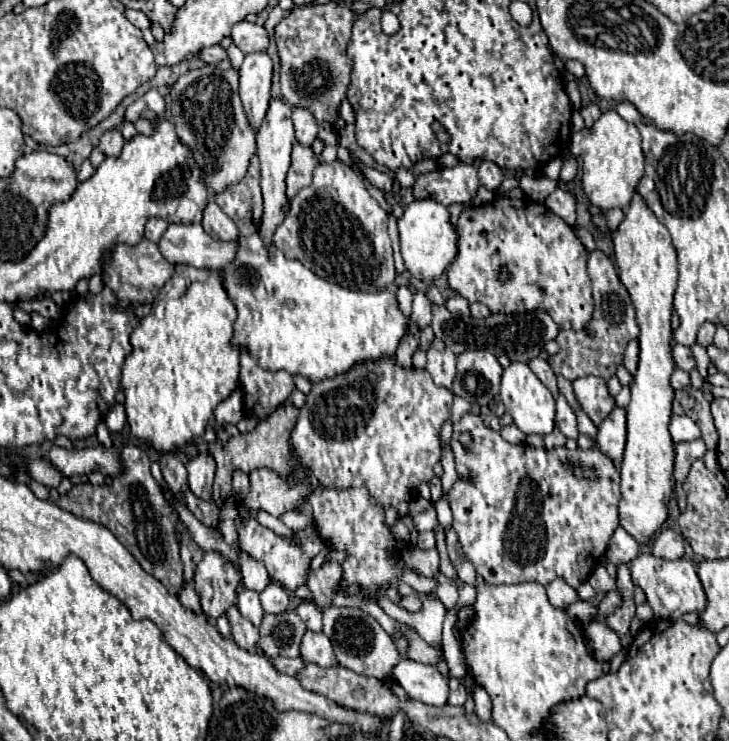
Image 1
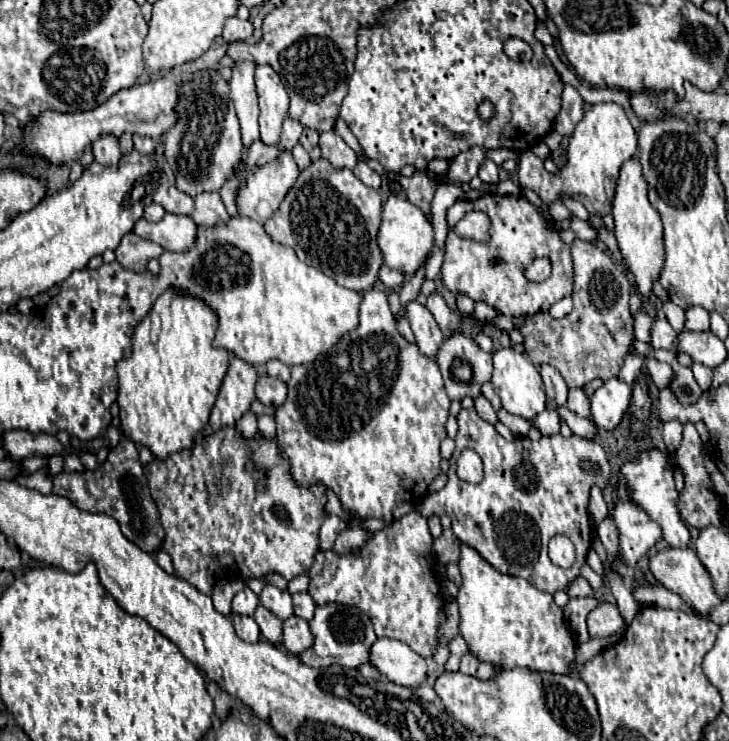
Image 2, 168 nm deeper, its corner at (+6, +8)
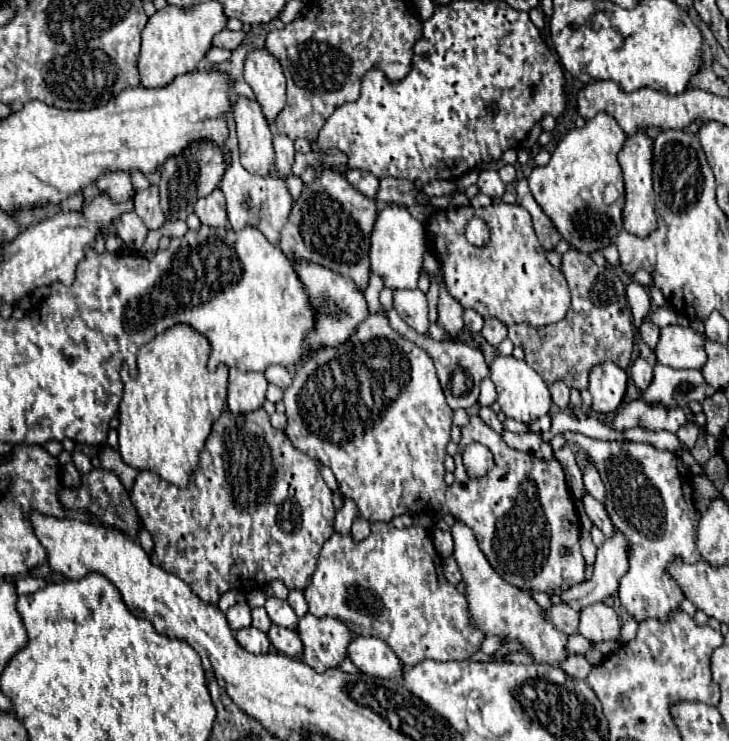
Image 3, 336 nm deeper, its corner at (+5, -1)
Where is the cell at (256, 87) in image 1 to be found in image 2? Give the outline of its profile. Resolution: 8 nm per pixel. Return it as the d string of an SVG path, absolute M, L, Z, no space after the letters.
M238 62L232 70L230 94L236 106L236 114L242 126L242 144L248 148L254 140L260 138L258 130L258 98L254 88L254 62Z

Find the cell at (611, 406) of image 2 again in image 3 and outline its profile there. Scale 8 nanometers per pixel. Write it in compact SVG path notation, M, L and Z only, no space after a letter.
M613 363L599 365L589 375L589 393L593 397L593 411L597 413L615 413L625 397L625 391L627 373Z

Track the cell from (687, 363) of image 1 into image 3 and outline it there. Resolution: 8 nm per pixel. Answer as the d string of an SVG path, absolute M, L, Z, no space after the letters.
M645 319L645 321L643 321L643 325L641 325L641 329L639 329L641 339L643 339L651 349L655 349L655 347L657 347L659 333L661 333L661 329L659 329L657 325L653 325L649 319Z

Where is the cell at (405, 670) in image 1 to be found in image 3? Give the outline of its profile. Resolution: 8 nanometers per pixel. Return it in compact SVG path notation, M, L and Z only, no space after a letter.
M355 637L349 645L349 659L369 677L403 679L403 661L377 637Z

